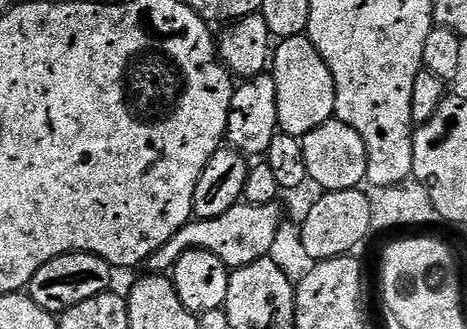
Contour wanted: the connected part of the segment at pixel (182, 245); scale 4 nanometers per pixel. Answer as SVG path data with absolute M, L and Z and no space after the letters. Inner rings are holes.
M239 202L233 204L224 214L220 214L216 218L191 219L190 223L185 224L179 232L172 234L172 238L168 238L168 242L164 242L164 246L160 246L160 250L156 250L154 256L146 259L145 267L154 274L169 273L176 261L189 248L208 250L212 254L216 254L216 258L220 258L231 270L246 267L250 263L269 257L273 239L276 238L278 229L284 223L284 217L278 207L277 203L256 206Z

